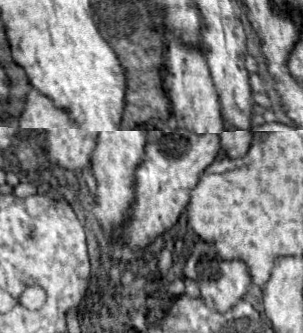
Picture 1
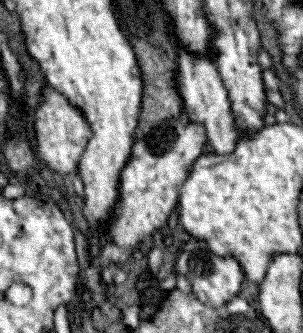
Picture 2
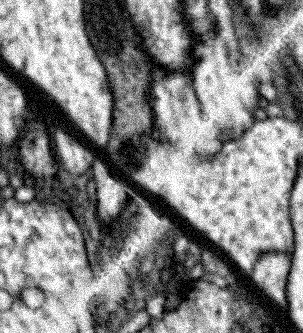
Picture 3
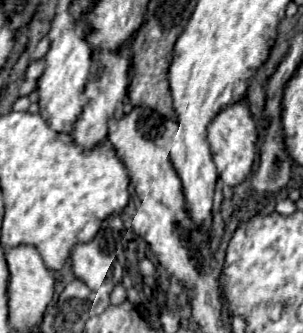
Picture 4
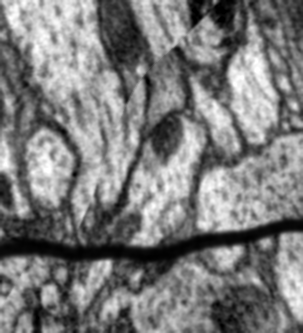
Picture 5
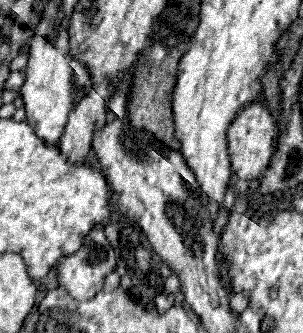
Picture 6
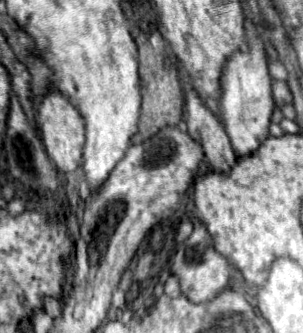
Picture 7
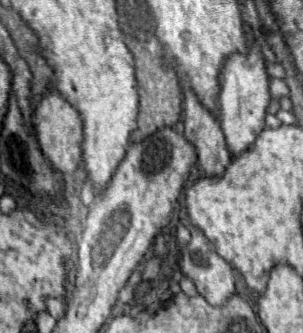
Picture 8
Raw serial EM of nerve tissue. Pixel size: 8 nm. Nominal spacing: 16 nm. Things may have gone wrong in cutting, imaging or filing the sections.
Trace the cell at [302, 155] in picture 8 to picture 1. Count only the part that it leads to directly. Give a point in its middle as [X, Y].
[254, 208]

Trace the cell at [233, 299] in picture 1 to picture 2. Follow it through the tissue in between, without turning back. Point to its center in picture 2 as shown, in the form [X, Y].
[216, 280]

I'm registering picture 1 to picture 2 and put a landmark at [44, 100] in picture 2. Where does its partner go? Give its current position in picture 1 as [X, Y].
[29, 103]

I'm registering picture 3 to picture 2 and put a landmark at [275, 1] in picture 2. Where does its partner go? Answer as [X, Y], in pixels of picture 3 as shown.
[254, 5]

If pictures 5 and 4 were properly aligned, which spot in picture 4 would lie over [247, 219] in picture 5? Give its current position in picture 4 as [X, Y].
[67, 205]

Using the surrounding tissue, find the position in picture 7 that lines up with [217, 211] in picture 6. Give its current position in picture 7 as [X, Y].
[77, 217]

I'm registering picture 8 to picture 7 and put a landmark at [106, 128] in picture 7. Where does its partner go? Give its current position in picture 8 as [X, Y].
[106, 123]

